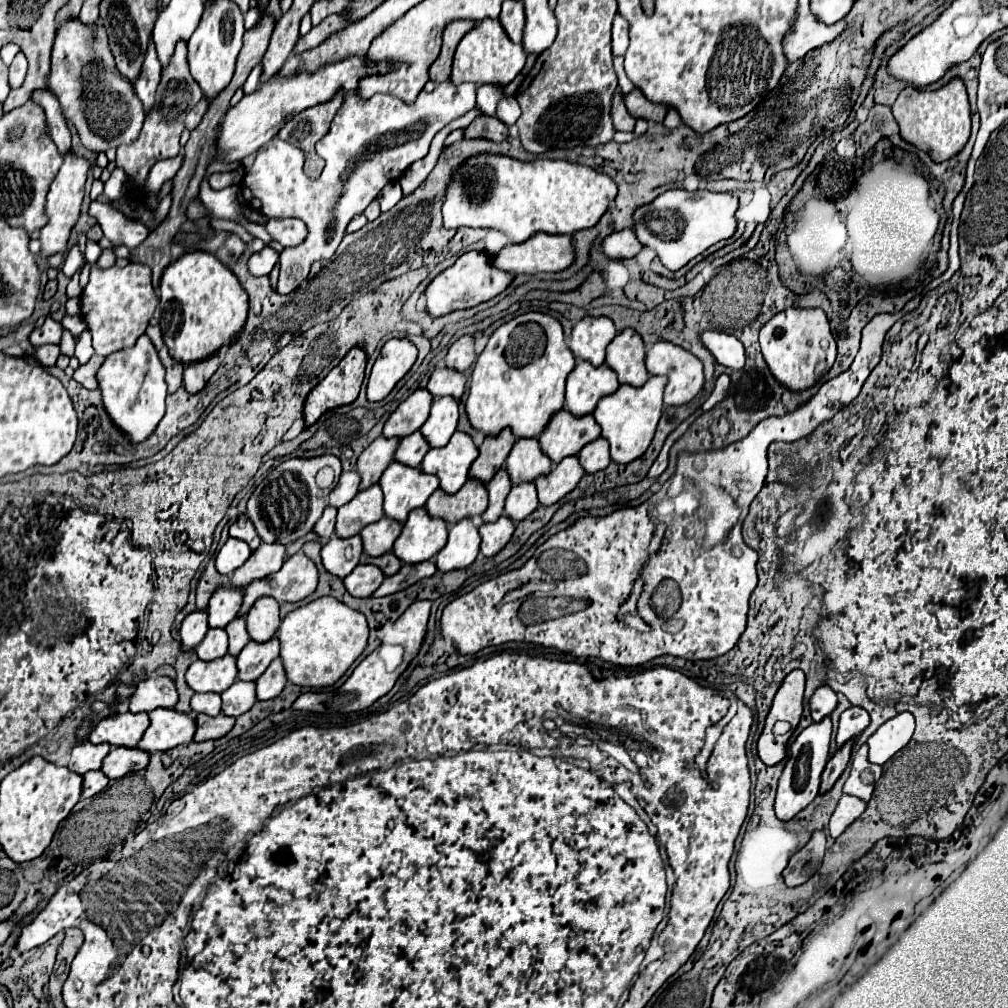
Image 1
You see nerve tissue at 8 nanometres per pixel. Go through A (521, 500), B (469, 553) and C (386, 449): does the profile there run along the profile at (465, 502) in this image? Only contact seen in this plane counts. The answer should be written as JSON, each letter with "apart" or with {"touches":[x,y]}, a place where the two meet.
{"A":"apart","B":{"touches":[459,520]},"C":"apart"}

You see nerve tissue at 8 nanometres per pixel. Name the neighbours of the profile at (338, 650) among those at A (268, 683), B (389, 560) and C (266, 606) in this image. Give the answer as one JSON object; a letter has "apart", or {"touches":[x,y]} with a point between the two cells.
{"A":{"touches":[283,669]},"B":"apart","C":{"touches":[278,627]}}

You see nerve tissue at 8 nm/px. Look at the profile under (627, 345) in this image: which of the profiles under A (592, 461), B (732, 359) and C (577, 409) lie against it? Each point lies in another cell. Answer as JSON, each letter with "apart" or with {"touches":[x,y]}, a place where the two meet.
{"A":"apart","B":"apart","C":{"touches":[614,372]}}

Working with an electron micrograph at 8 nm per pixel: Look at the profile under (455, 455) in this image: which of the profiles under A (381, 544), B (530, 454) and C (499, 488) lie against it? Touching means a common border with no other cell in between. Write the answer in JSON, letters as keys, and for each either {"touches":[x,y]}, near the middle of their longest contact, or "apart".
{"A":"apart","B":"apart","C":"apart"}

